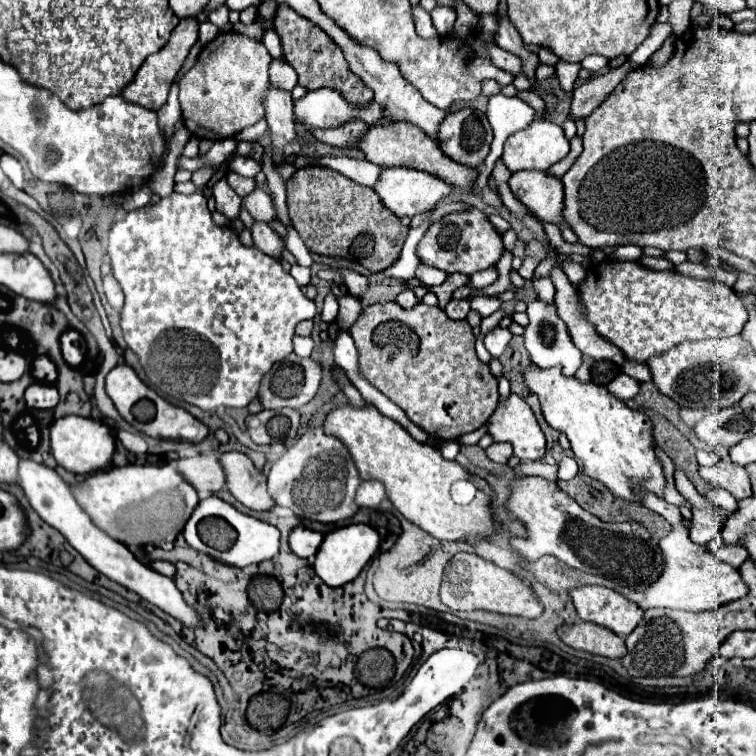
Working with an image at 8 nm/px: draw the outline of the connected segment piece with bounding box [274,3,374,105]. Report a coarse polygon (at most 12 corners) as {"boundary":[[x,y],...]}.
{"boundary":[[288,5],[274,31],[306,90],[370,103],[332,37]]}

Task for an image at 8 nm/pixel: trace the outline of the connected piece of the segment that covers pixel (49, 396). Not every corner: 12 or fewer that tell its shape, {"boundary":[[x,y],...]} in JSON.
{"boundary":[[32,383],[26,391],[28,409],[54,409],[58,389]]}

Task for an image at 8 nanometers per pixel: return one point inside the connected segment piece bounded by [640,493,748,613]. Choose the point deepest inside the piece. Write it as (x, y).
(694, 580)

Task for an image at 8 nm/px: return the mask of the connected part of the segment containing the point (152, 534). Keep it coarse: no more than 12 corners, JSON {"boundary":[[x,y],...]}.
{"boundary":[[126,465],[70,487],[128,545],[174,543],[198,505],[168,465]]}

